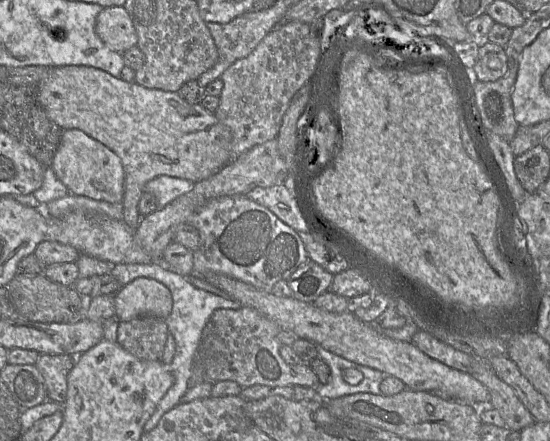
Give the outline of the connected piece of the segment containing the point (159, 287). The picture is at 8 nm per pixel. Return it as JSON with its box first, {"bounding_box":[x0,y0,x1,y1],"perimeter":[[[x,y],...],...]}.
{"bounding_box":[115,277,172,321],"perimeter":[[[140,277],[120,288],[115,294],[115,317],[130,321],[140,316],[165,320],[172,311],[170,290],[152,278]]]}

